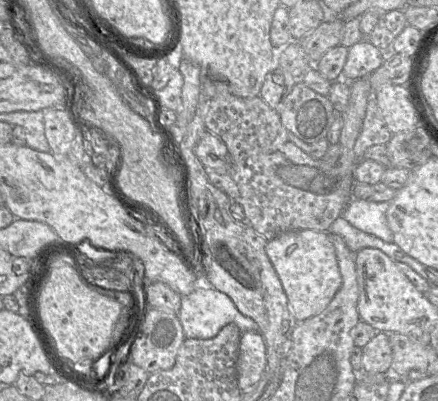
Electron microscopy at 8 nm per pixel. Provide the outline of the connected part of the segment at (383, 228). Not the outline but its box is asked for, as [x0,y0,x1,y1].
[342,199,393,242]

